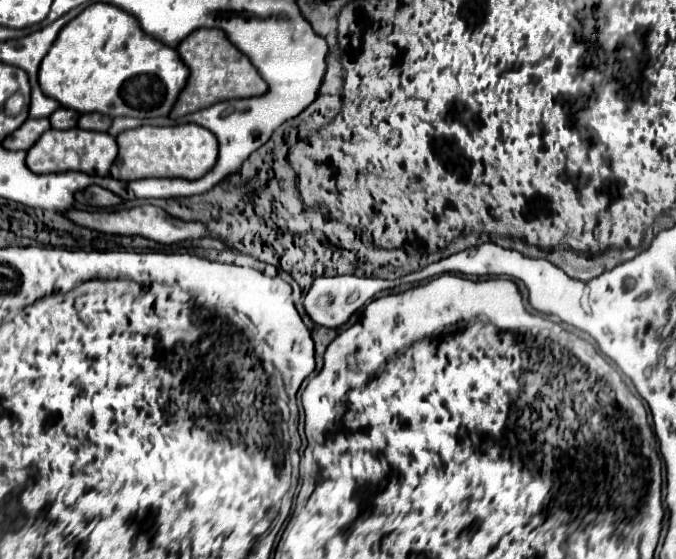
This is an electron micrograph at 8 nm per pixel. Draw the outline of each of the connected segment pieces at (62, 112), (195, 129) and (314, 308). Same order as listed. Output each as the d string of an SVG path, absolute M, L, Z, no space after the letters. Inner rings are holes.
M57 108L49 120L51 120L51 126L57 128L57 130L69 130L69 128L75 128L77 126L77 120L79 120L79 112L71 110L71 108Z
M199 124L179 126L139 126L125 130L117 136L119 156L111 166L111 176L117 180L141 180L141 178L187 178L197 180L205 176L217 162L217 138L213 132Z
M331 276L331 278L317 278L309 290L309 294L303 300L303 306L309 314L309 318L315 324L327 326L327 328L339 328L343 326L355 310L371 302L377 292L393 288L393 280L381 280L381 278L359 278L359 276Z

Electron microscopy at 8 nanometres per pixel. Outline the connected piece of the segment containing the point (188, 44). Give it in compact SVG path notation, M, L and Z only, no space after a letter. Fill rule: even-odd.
M217 28L195 30L179 44L177 52L181 54L183 62L189 66L191 76L189 76L189 82L183 88L175 108L169 114L173 120L177 120L185 114L197 112L201 108L209 108L223 100L251 98L251 96L261 96L267 92L267 82L261 76L257 76L259 72L255 70L255 66L249 62L249 58L243 52L239 52L229 42L229 38L225 36L223 30L217 30Z

